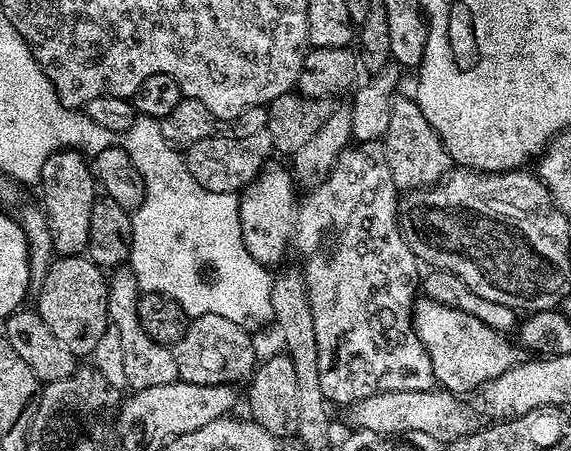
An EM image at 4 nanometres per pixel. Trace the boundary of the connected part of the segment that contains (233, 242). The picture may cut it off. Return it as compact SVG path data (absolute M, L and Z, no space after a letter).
M136 115L135 120L131 124L131 129L122 137L121 146L133 158L133 166L137 166L137 170L141 170L141 178L145 182L145 194L143 205L137 210L137 214L131 218L131 258L129 261L130 271L135 273L135 281L139 283L143 292L156 292L162 296L168 296L173 302L177 302L177 306L181 306L181 310L188 318L204 316L205 314L221 314L221 318L229 318L229 322L237 322L244 326L252 326L251 324L263 324L266 320L272 319L271 311L271 282L272 273L269 274L268 265L259 264L257 258L253 258L253 254L249 254L249 250L243 241L241 234L241 218L239 217L240 197L234 192L214 192L213 190L205 190L205 186L201 186L201 182L197 182L197 178L193 178L193 174L189 174L187 162L184 153L180 149L175 148L165 138L165 134L161 134L161 126L158 120L154 120L152 116Z

